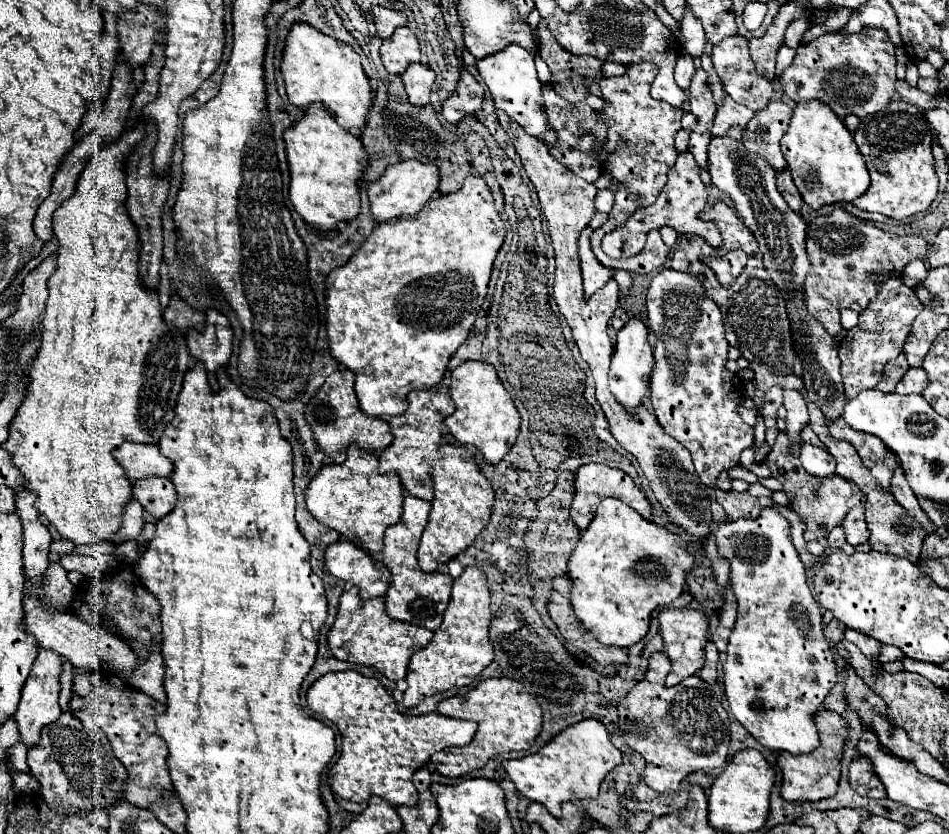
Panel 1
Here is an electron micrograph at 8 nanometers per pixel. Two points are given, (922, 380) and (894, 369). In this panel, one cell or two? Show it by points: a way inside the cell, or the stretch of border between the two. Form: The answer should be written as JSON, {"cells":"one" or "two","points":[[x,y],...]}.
{"cells":"two","points":[[895,392],[896,385],[900,382],[900,379],[906,374],[906,371],[908,371],[908,369],[910,368]]}

